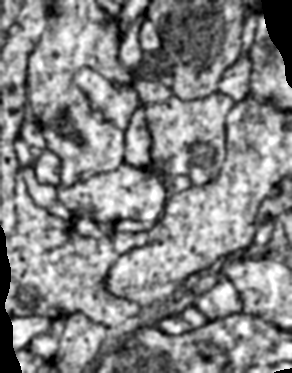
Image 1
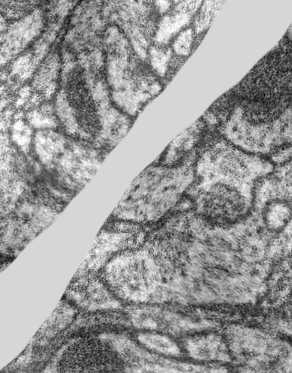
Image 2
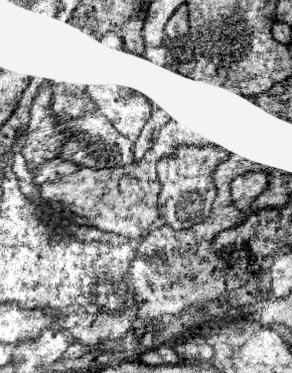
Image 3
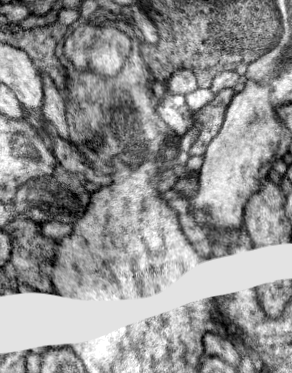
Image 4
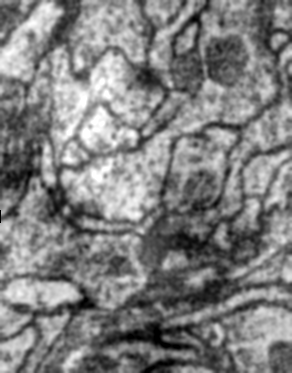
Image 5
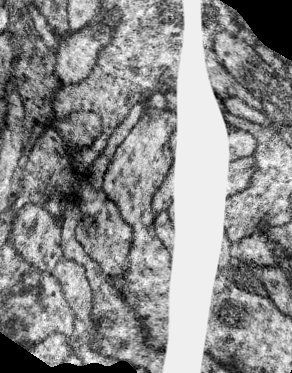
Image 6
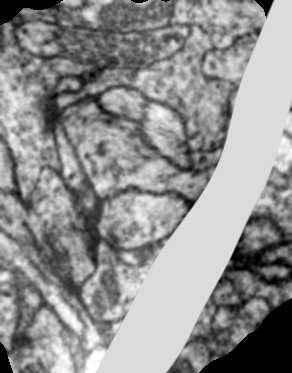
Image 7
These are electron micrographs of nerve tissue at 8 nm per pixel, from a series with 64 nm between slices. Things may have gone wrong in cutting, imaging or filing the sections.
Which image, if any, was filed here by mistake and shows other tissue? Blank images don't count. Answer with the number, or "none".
4

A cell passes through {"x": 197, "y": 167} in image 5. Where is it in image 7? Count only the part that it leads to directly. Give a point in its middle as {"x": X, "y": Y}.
{"x": 136, "y": 221}

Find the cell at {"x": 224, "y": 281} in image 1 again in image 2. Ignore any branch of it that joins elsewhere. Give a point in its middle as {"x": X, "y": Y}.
{"x": 202, "y": 349}

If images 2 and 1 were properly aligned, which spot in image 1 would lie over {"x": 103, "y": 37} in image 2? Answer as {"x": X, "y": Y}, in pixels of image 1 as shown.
{"x": 69, "y": 83}

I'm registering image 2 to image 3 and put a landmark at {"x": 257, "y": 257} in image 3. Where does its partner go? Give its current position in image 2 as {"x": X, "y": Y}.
{"x": 287, "y": 291}

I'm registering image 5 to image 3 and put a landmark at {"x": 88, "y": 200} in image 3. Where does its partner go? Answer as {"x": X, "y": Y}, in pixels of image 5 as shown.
{"x": 94, "y": 191}

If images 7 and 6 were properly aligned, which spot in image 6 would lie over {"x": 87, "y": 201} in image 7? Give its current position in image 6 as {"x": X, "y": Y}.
{"x": 98, "y": 170}

